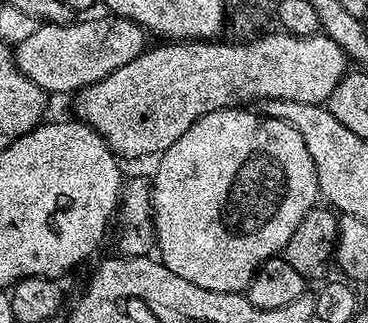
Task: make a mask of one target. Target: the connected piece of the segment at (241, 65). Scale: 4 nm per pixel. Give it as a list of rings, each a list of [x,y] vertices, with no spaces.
[[[287,32],[275,33],[264,35],[261,33],[251,40],[237,41],[237,46],[231,46],[230,43],[224,42],[225,40],[172,40],[167,44],[156,44],[160,46],[154,47],[153,50],[152,47],[145,49],[144,53],[138,55],[134,60],[130,60],[130,64],[122,64],[122,68],[110,72],[110,76],[106,76],[102,80],[98,80],[94,84],[90,84],[79,91],[75,95],[75,117],[87,124],[90,128],[97,130],[104,137],[106,144],[110,147],[113,154],[119,156],[121,159],[148,158],[151,154],[153,156],[163,154],[164,150],[170,148],[170,144],[174,144],[174,140],[178,140],[178,136],[182,136],[182,132],[186,132],[186,128],[190,128],[190,124],[197,122],[203,114],[227,110],[235,107],[237,104],[252,104],[248,102],[259,104],[266,100],[294,100],[295,102],[314,104],[315,106],[327,103],[330,92],[334,92],[334,88],[338,88],[338,84],[350,70],[350,63],[346,55],[342,52],[342,48],[338,44],[334,44],[334,40],[330,40],[322,32],[314,36],[306,36],[305,38],[296,38]]]

